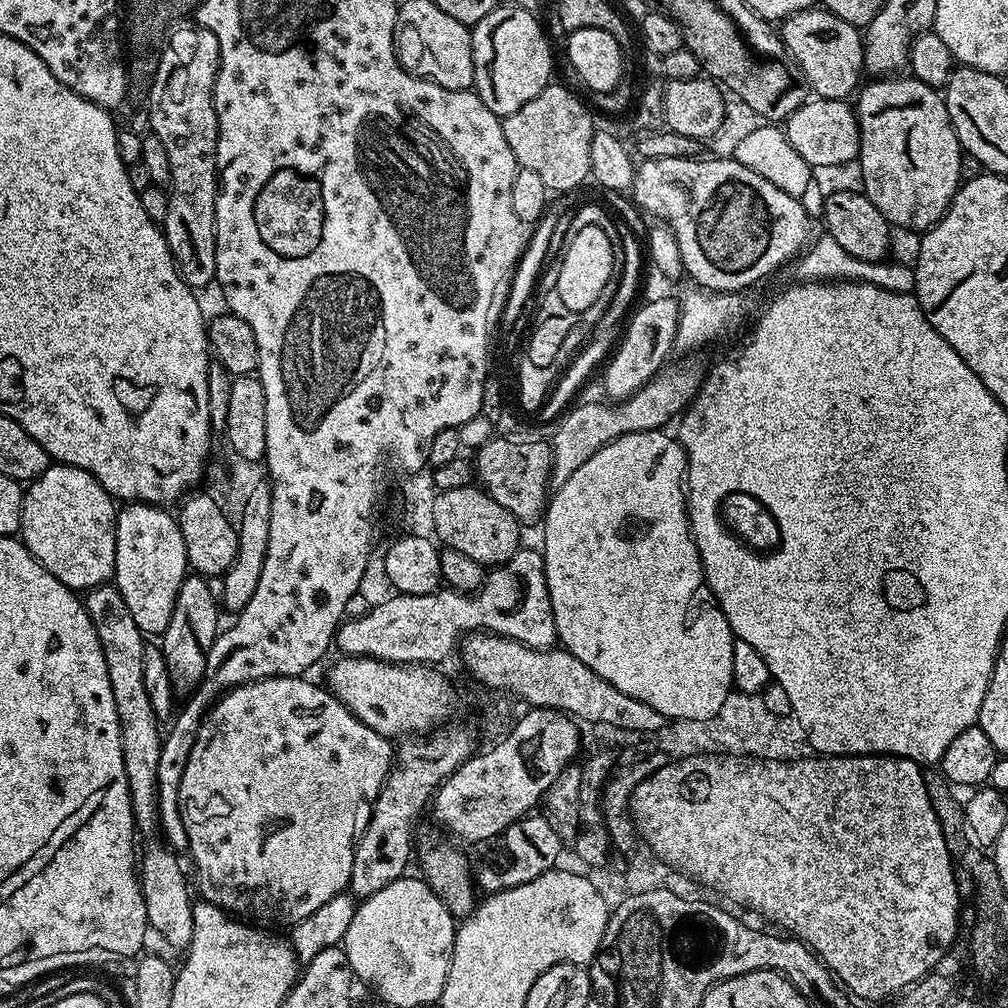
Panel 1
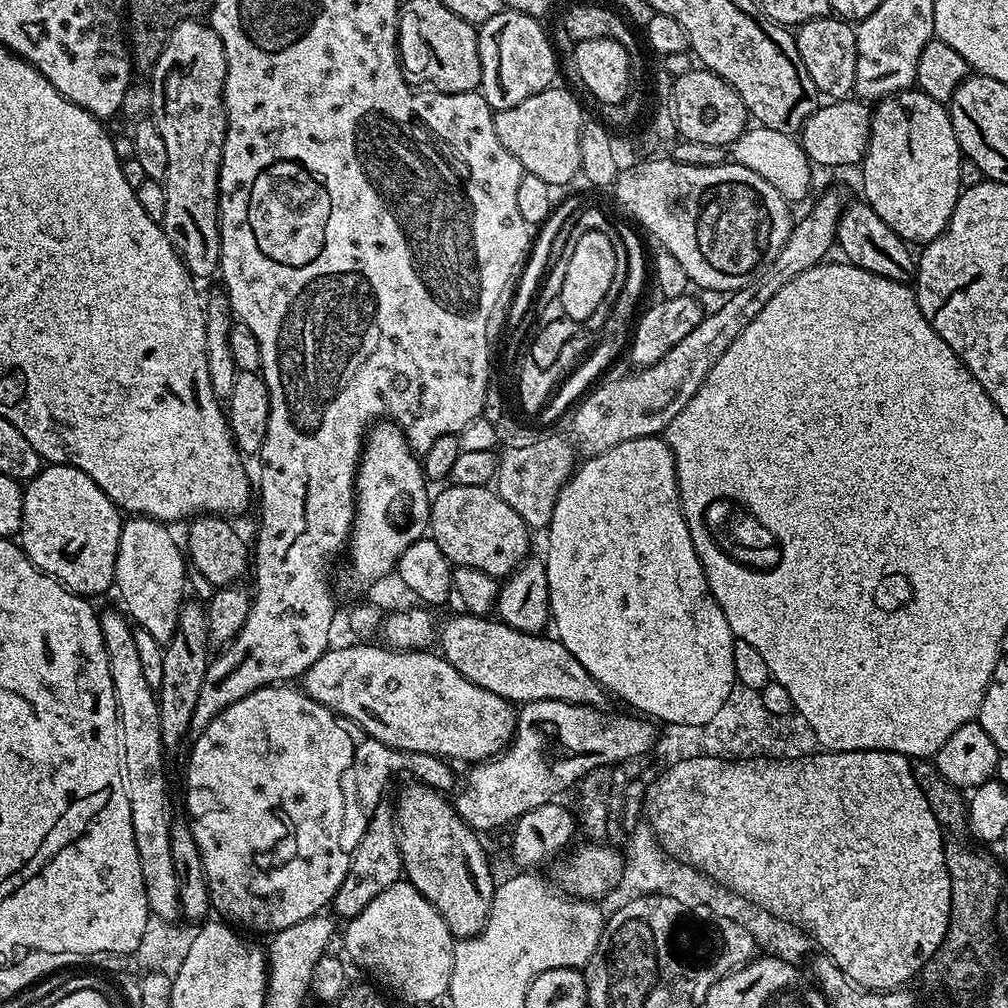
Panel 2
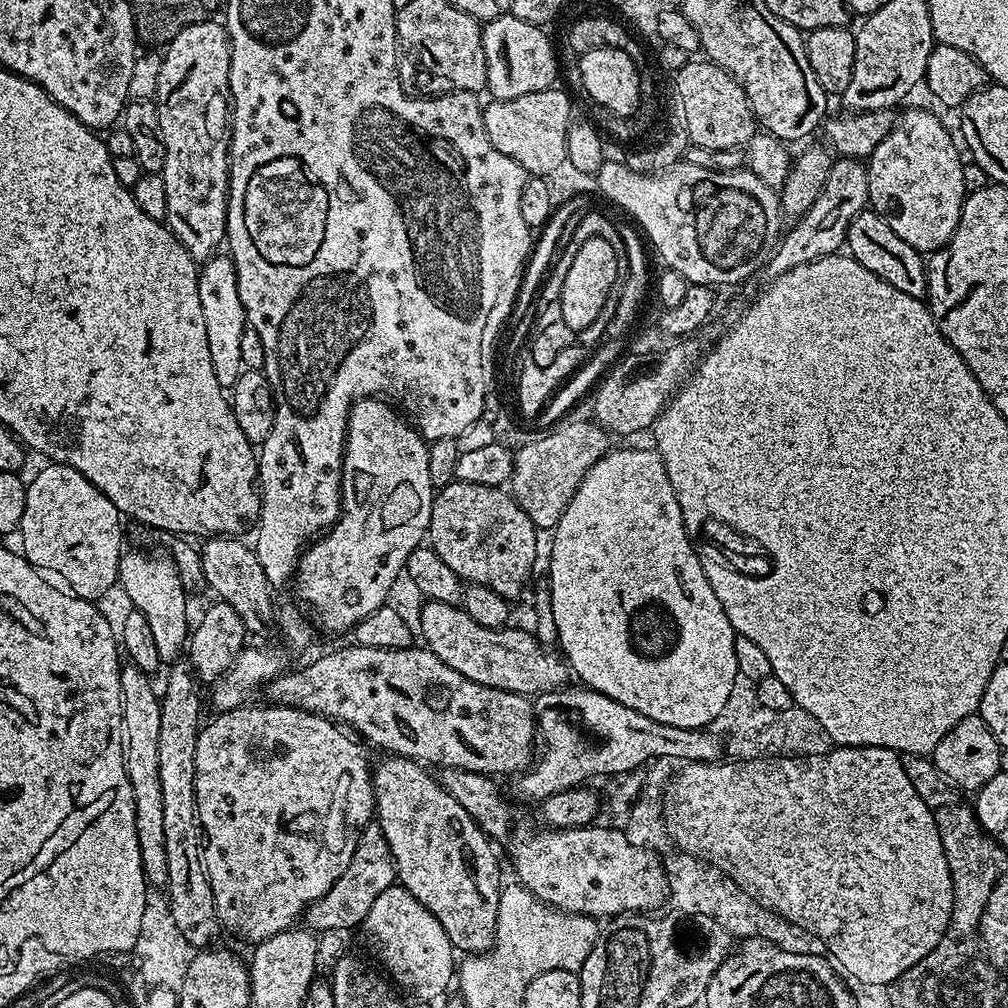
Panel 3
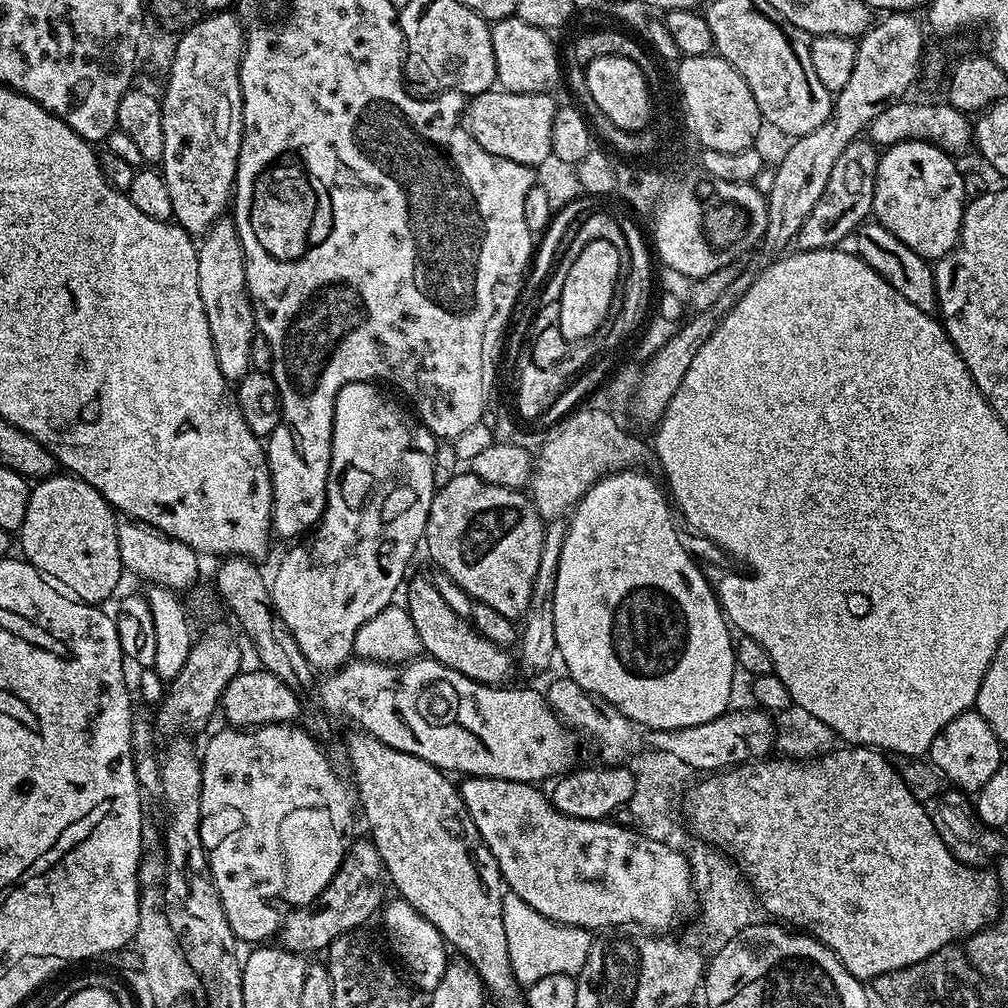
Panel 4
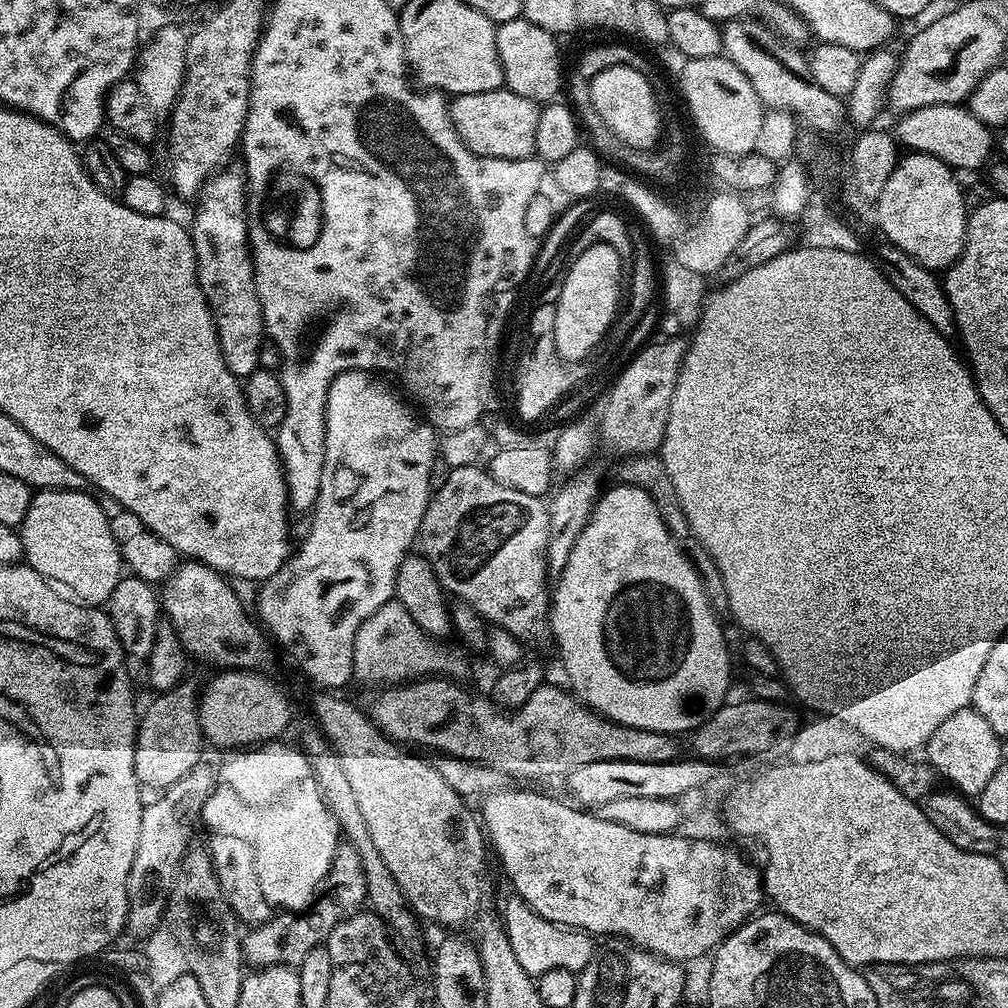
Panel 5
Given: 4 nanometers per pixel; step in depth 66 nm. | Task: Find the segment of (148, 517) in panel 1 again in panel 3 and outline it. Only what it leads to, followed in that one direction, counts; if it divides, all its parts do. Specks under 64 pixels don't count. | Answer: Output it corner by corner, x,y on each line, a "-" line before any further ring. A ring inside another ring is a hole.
125,551
120,557
119,587
124,587
128,600
135,611
140,612
150,622
150,631
154,637
154,643
158,650
158,658
162,662
176,662
181,659
186,645
190,639
190,620
188,624
188,600
189,593
184,591
182,581
179,578
176,564
171,555
159,556
156,552
128,552

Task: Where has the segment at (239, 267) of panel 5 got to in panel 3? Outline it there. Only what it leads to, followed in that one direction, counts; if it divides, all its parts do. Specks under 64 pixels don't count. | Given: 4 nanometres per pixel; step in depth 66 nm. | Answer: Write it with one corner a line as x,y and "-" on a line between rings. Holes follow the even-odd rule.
213,254
203,261
198,275
198,302
202,302
202,318
206,321
206,342
210,346
214,378
218,378
224,389
230,390
246,371
242,362
242,330
248,327
248,315
238,296
238,274
231,256

